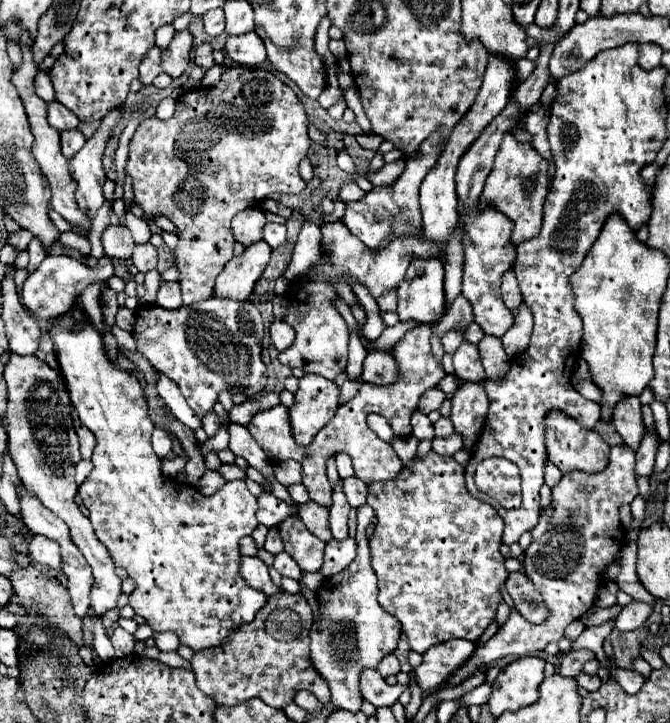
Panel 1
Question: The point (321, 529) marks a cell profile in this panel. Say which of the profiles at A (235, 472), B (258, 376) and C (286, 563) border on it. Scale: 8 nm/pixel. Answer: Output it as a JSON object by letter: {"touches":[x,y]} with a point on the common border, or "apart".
{"A":"apart","B":"apart","C":"apart"}

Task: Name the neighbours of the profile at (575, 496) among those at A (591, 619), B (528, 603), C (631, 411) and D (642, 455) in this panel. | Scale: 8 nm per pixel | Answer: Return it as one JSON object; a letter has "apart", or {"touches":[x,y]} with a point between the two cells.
{"A":{"touches":[586,611]},"B":{"touches":[542,599]},"C":{"touches":[628,447]},"D":{"touches":[634,465]}}

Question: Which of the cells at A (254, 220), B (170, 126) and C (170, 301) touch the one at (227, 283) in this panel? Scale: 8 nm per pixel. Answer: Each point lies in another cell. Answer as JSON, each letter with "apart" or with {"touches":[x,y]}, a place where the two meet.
{"A":{"touches":[253,243]},"B":{"touches":[219,274]},"C":"apart"}

